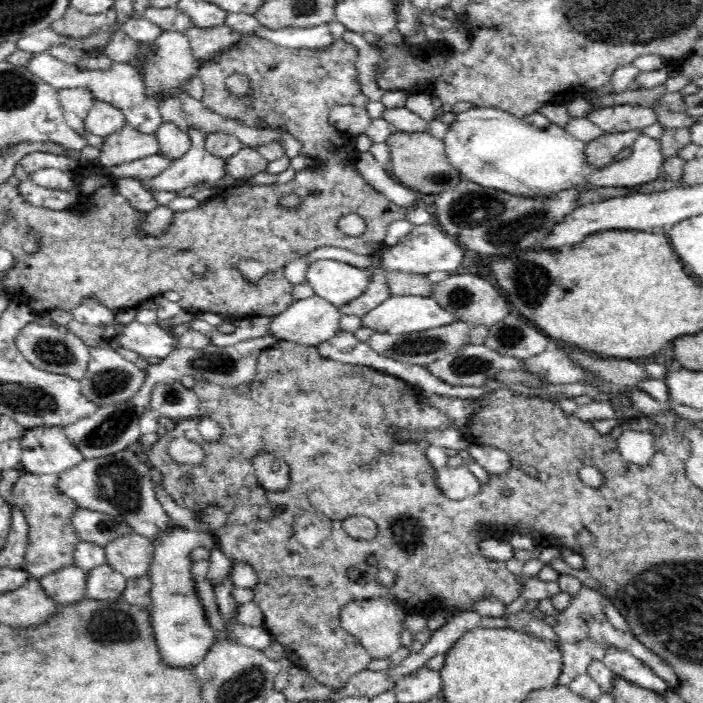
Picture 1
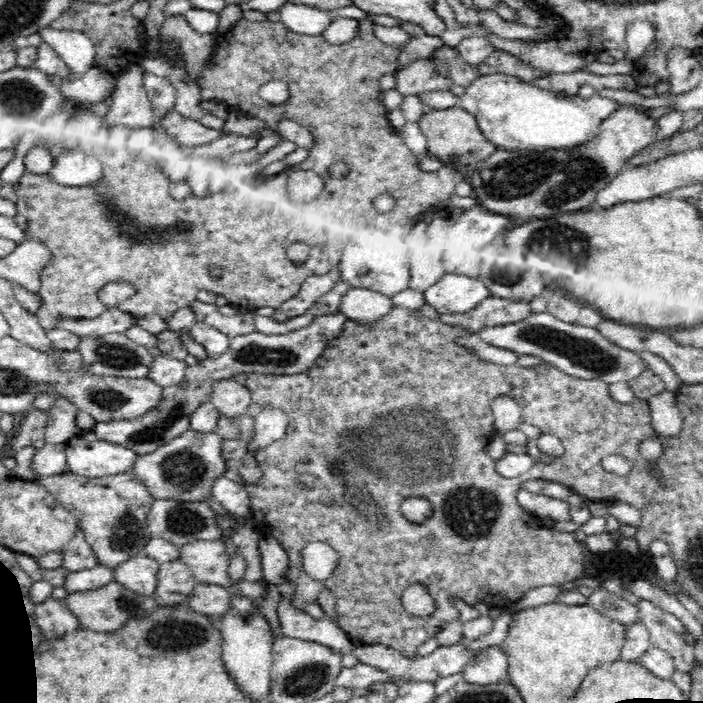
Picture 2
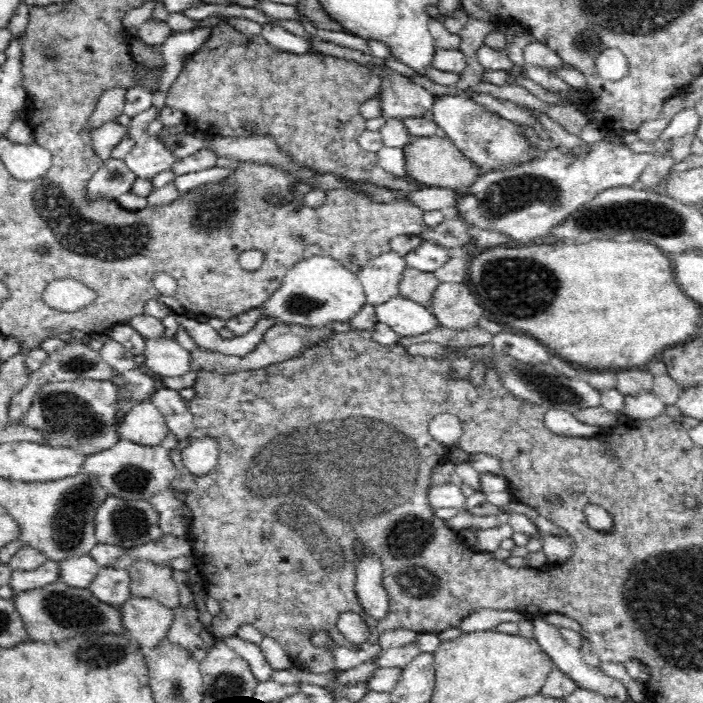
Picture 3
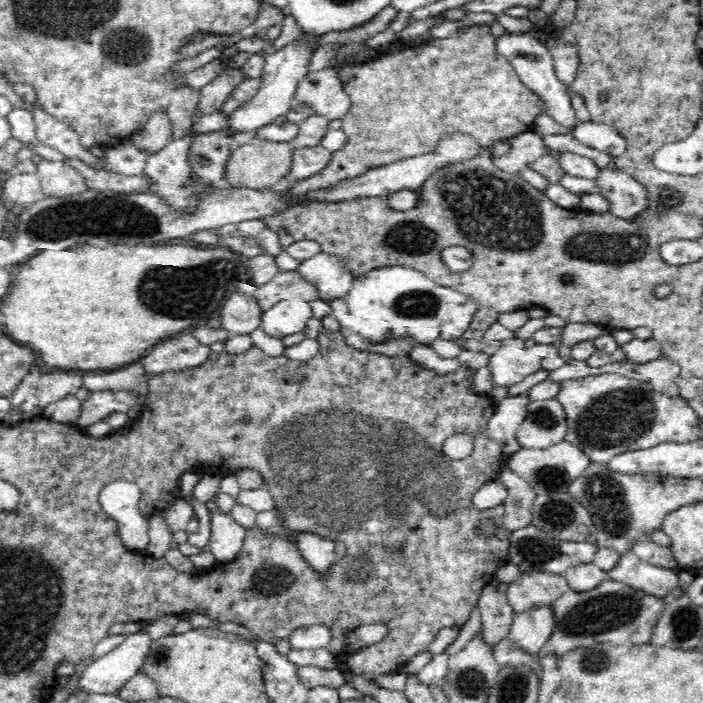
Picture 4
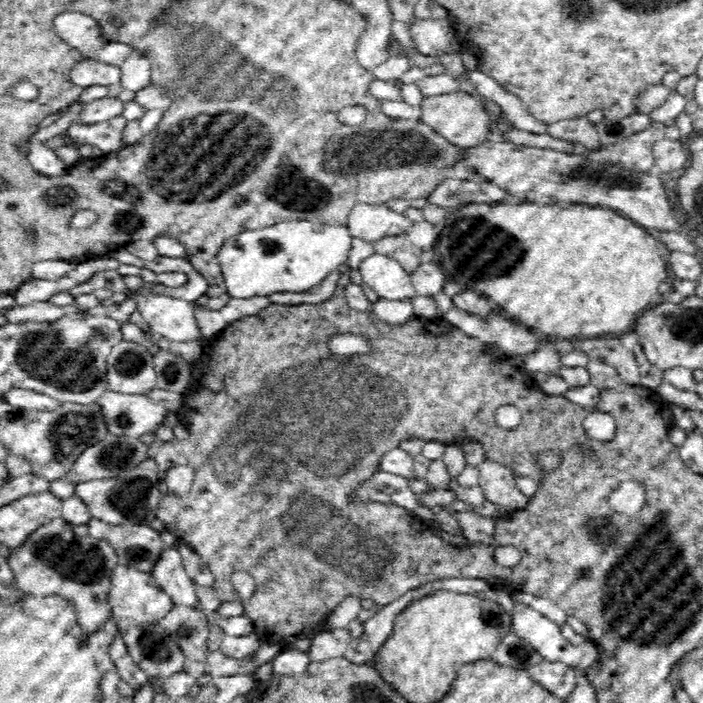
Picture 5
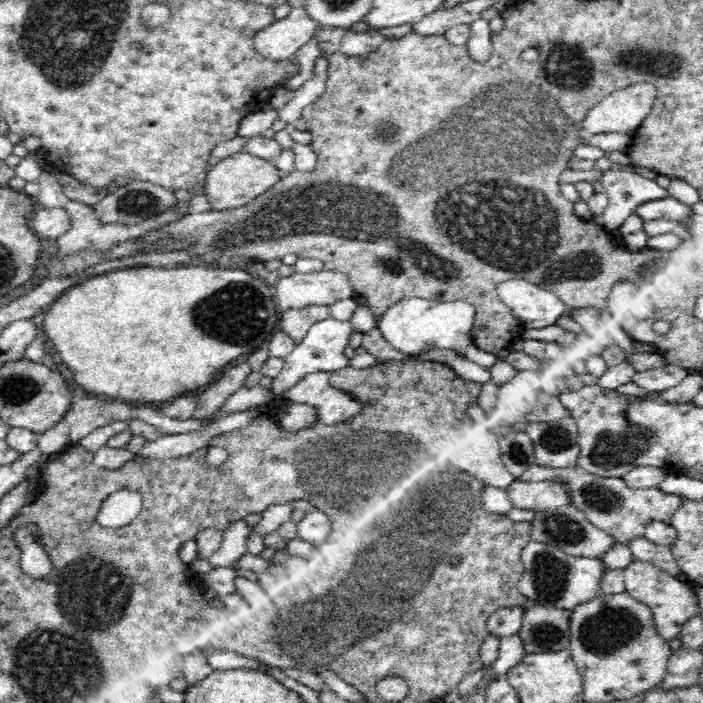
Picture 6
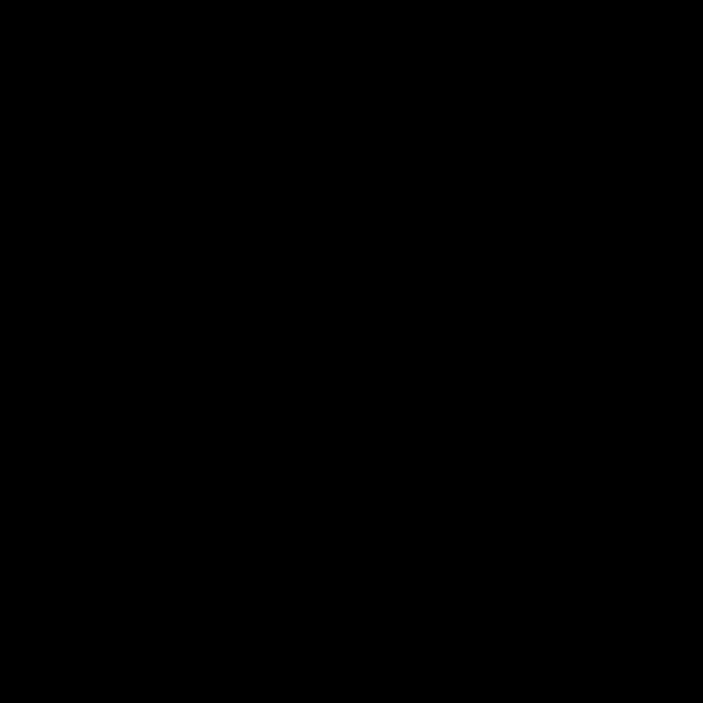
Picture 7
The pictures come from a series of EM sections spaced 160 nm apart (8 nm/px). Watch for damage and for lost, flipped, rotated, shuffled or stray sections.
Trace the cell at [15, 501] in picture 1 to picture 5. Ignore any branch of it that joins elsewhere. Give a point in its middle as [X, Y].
[53, 441]

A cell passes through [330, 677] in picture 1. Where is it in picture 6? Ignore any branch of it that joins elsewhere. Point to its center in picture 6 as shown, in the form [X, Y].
[346, 615]

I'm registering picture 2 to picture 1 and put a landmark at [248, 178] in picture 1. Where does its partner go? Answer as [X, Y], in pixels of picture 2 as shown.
[275, 161]

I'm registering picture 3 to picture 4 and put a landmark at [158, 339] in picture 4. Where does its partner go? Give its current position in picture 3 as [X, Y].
[533, 341]

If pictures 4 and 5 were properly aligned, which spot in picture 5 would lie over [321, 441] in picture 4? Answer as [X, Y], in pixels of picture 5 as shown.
[345, 395]

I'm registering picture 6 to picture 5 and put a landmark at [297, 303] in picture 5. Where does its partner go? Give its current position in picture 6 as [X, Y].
[408, 367]

